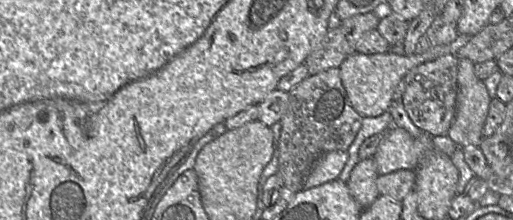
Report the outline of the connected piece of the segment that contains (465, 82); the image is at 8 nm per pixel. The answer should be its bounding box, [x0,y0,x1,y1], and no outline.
[447,59,492,148]

